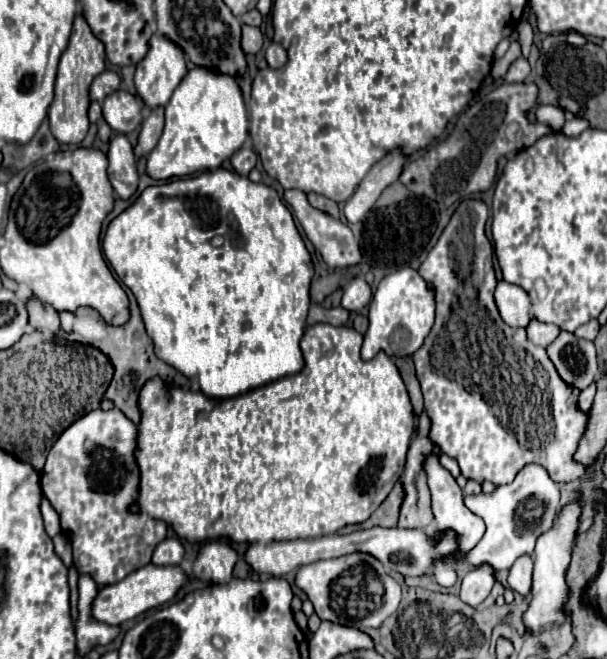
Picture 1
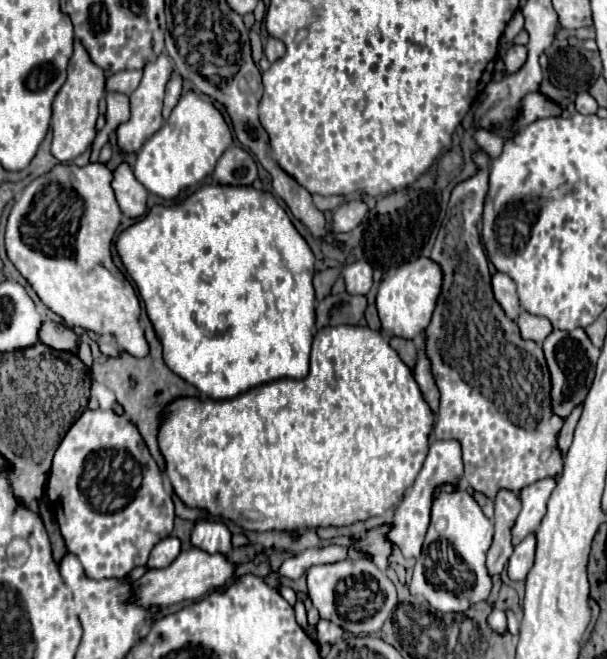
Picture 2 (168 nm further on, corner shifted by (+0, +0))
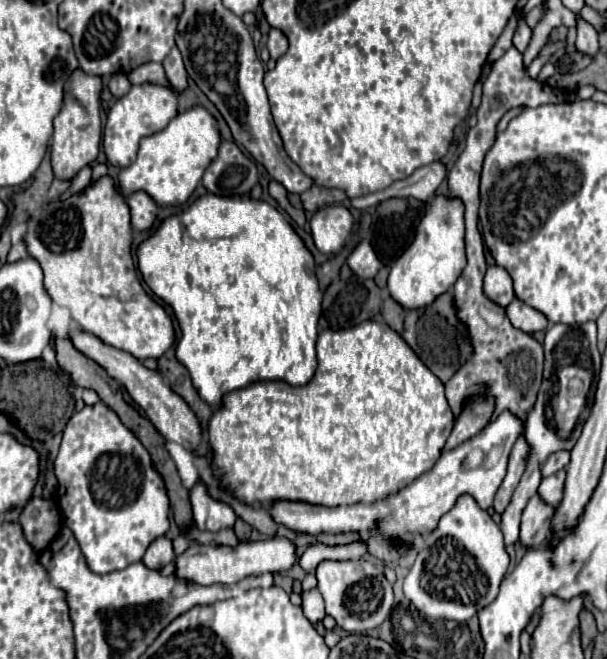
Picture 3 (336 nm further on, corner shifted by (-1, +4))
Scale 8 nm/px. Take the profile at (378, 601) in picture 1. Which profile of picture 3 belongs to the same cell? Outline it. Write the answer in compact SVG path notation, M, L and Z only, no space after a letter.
M325 560L317 566L317 590L325 600L325 612L335 618L337 626L347 632L373 630L389 618L393 610L393 588L385 574L367 560Z

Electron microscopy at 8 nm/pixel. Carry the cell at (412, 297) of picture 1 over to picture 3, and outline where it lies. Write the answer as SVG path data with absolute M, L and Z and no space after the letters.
M437 196L427 202L427 212L417 226L417 238L413 240L413 246L409 246L409 250L405 250L405 254L401 254L391 266L387 280L391 298L405 310L417 310L433 304L441 294L445 294L465 268L463 236L463 204L459 200Z

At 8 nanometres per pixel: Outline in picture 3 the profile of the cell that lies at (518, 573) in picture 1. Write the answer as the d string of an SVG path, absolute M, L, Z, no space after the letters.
M537 494L529 500L523 518L521 518L521 534L519 534L519 542L525 550L533 550L533 548L541 548L547 532L549 532L549 520L553 516L553 506L545 506Z

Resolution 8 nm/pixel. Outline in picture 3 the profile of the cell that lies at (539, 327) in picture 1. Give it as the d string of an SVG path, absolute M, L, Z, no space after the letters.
M513 300L509 306L507 306L507 316L511 320L511 324L521 330L521 332L527 332L527 334L533 334L533 332L541 332L549 326L549 320L545 314L541 314L539 310L527 306L525 302L521 300Z

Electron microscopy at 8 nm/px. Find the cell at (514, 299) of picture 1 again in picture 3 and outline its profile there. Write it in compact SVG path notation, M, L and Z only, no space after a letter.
M489 266L487 268L483 290L495 304L499 304L503 308L507 308L515 300L513 280L511 280L509 272L501 266Z

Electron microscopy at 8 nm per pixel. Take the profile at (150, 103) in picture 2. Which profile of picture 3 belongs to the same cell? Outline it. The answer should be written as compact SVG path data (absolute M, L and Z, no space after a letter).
M163 84L133 86L127 96L119 98L111 106L107 114L107 124L103 132L103 146L105 146L107 160L119 168L129 166L137 158L141 138L161 132L171 122L171 118L175 118L175 114L177 114L177 96L167 86Z

